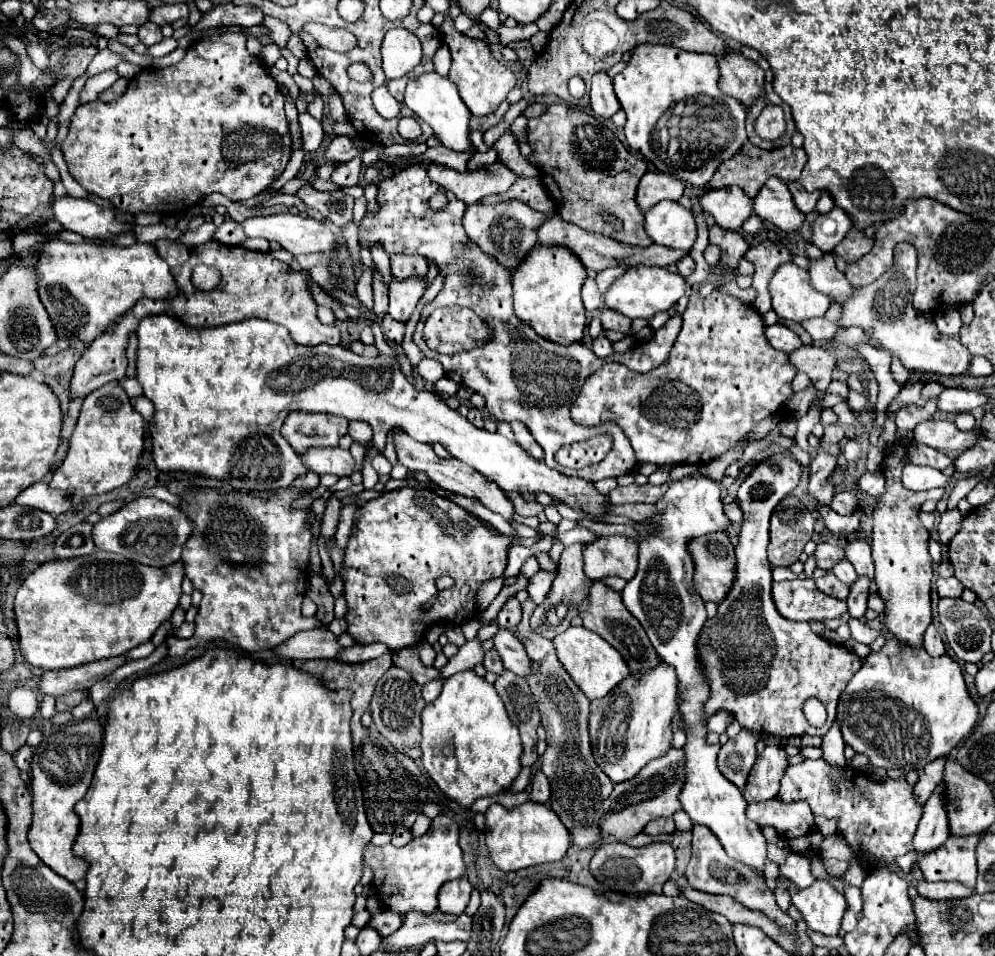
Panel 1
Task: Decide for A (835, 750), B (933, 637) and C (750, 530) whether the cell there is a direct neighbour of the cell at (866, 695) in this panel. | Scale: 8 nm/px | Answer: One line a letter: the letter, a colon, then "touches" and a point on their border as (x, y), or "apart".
A: touches (840, 731)
B: touches (929, 653)
C: touches (845, 687)

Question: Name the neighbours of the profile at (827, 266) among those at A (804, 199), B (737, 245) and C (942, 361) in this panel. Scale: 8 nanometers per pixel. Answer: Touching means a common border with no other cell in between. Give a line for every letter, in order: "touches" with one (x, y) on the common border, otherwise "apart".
A: apart
B: apart
C: touches (849, 296)

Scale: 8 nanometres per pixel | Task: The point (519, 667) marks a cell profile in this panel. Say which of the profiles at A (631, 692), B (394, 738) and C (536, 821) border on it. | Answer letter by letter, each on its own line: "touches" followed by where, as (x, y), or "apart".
A: apart
B: apart
C: apart

